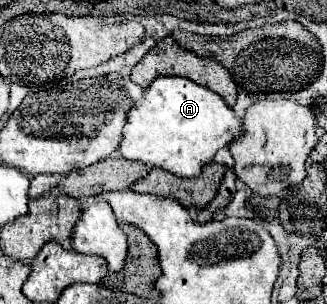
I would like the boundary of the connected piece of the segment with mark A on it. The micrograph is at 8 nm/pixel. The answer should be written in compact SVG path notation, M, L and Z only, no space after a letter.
M157 77L151 83L151 87L145 89L145 101L135 103L133 111L129 111L129 123L125 125L125 135L119 153L125 159L135 159L151 167L161 167L179 177L199 177L203 167L213 161L215 153L241 135L243 135L241 119L215 91L205 89L185 77Z

